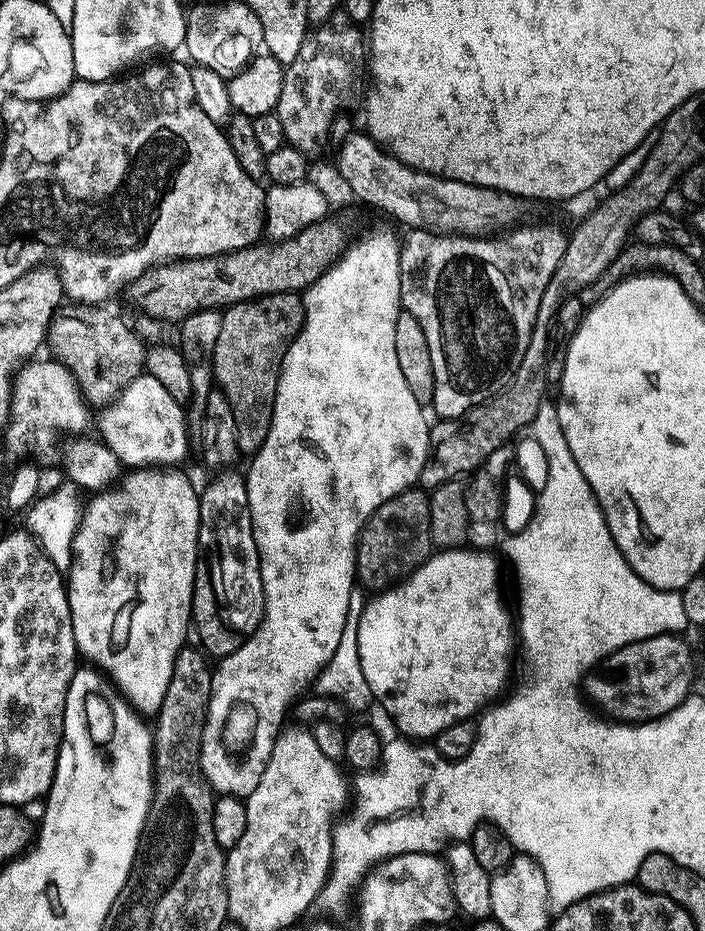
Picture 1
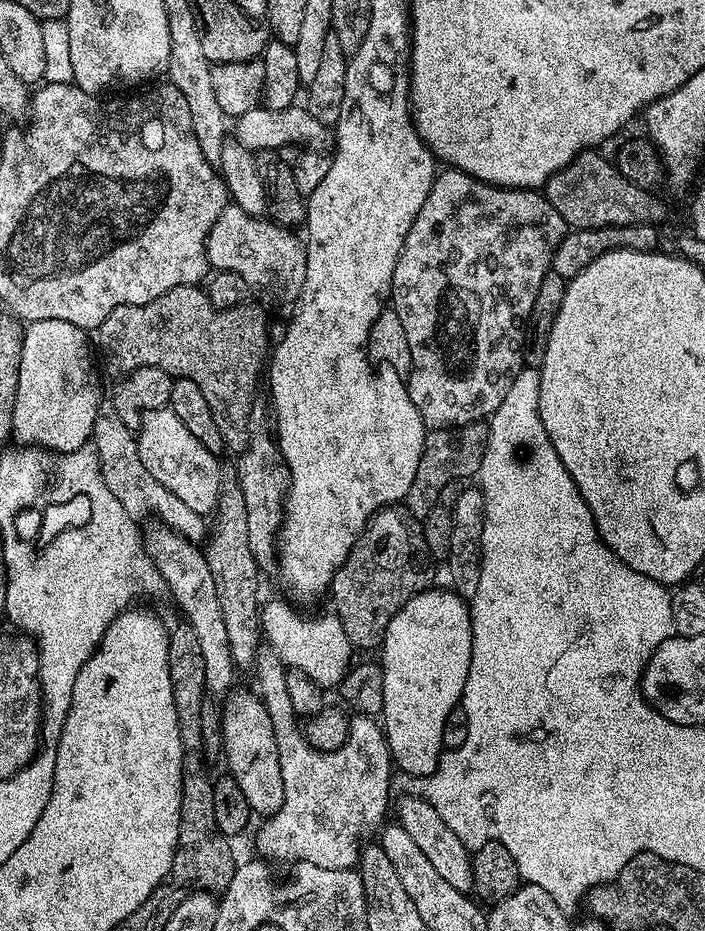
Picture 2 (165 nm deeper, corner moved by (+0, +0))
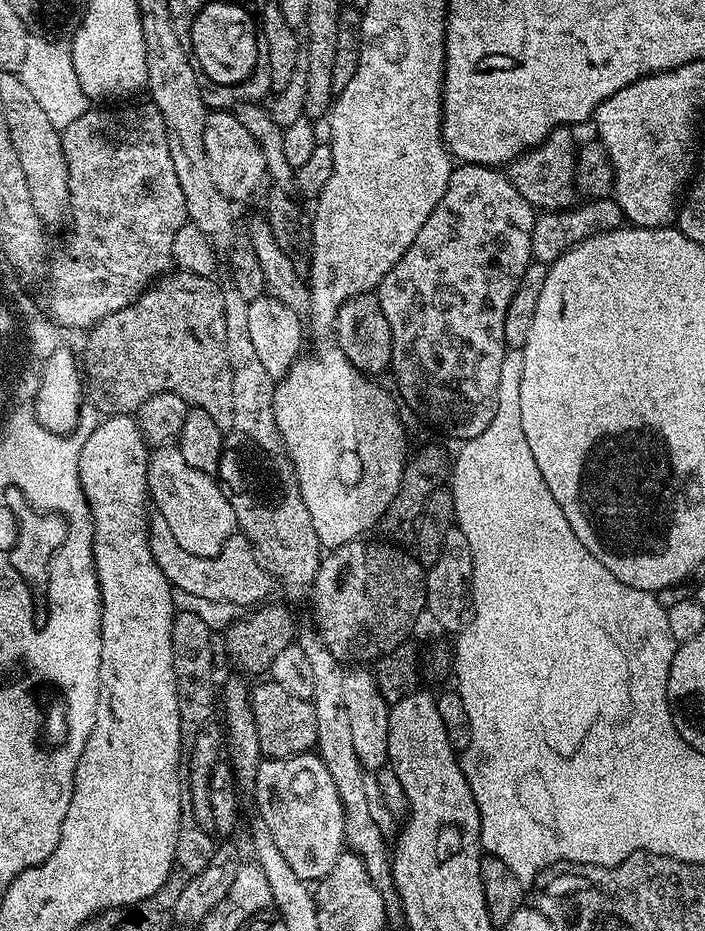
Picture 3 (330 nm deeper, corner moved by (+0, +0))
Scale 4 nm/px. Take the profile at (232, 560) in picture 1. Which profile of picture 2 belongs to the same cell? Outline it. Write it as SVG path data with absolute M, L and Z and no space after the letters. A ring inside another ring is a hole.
M260 650L256 653L255 668L257 684L254 688L272 723L284 783L284 805L265 823L268 825L264 828L264 844L272 852L300 852L299 859L309 860L320 867L355 869L365 839L363 836L367 832L375 833L385 823L384 815L388 812L388 787L392 784L394 761L384 729L371 715L353 715L348 741L341 746L340 751L319 752L305 740L301 725L296 725L298 712L291 706L290 692L286 686L289 669L283 661L271 650Z

